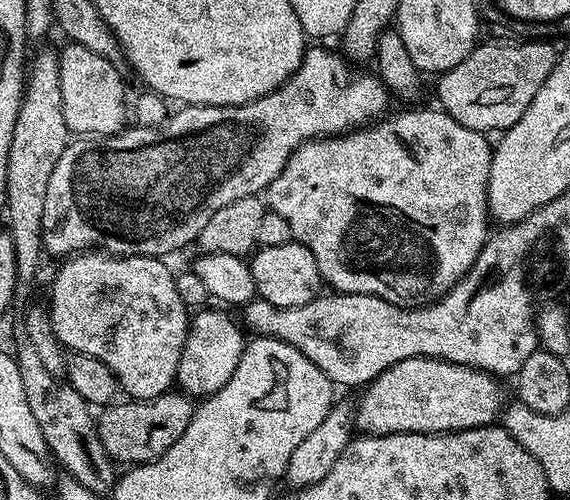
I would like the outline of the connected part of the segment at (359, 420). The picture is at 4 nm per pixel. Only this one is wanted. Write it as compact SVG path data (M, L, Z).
M414 357L391 366L377 375L362 390L359 402L353 405L353 425L360 434L389 435L390 433L459 433L462 429L476 429L494 425L505 408L500 378L483 373L468 365L454 365L432 357Z

